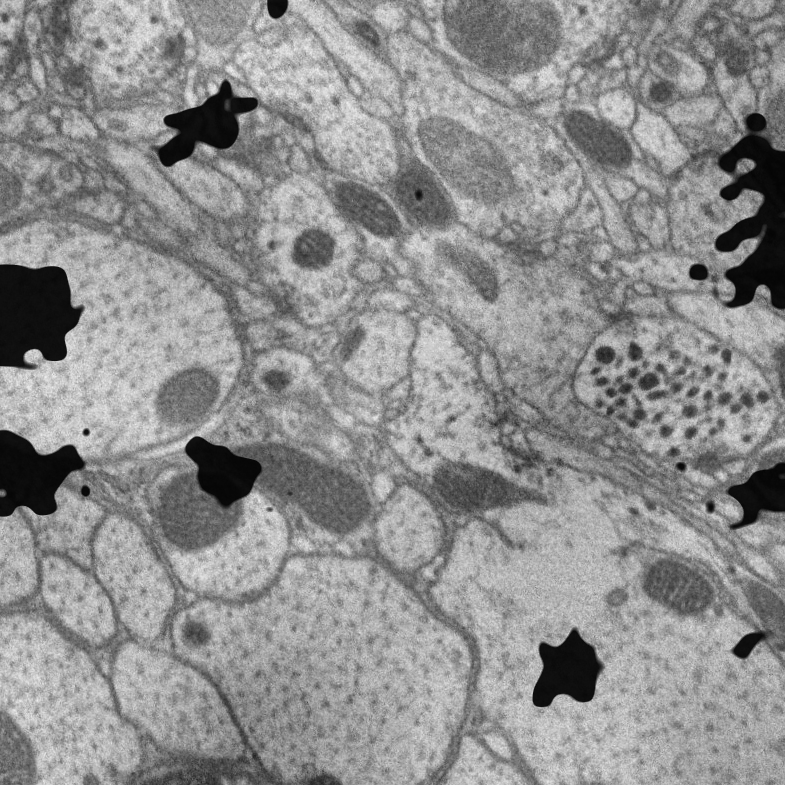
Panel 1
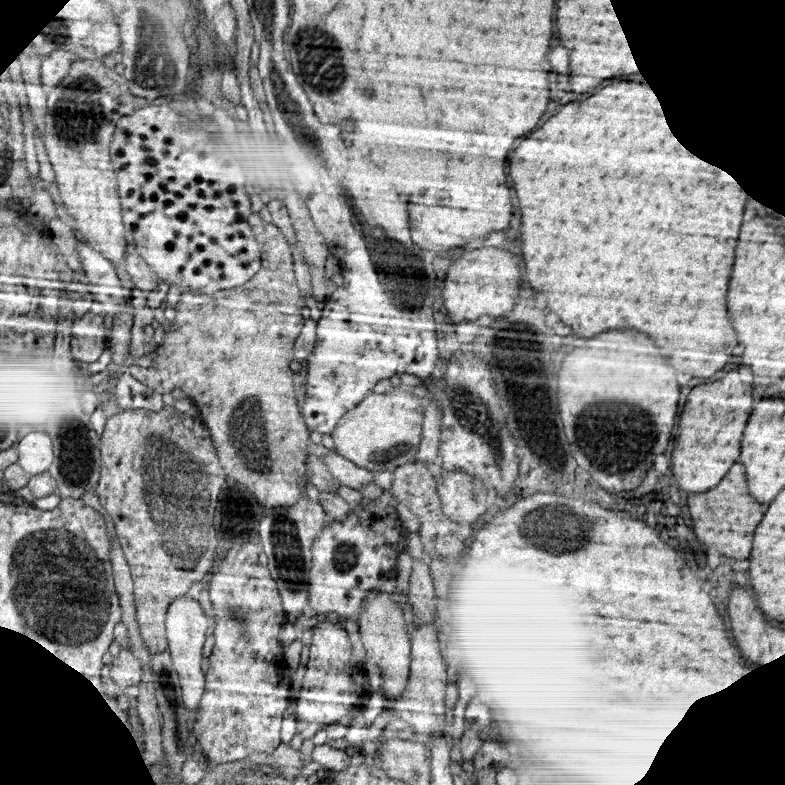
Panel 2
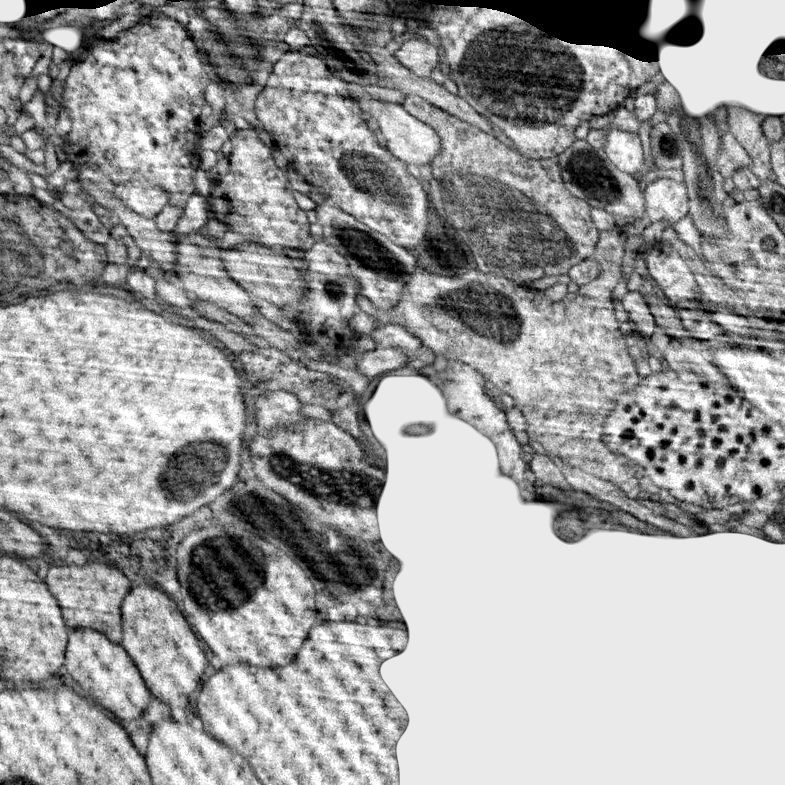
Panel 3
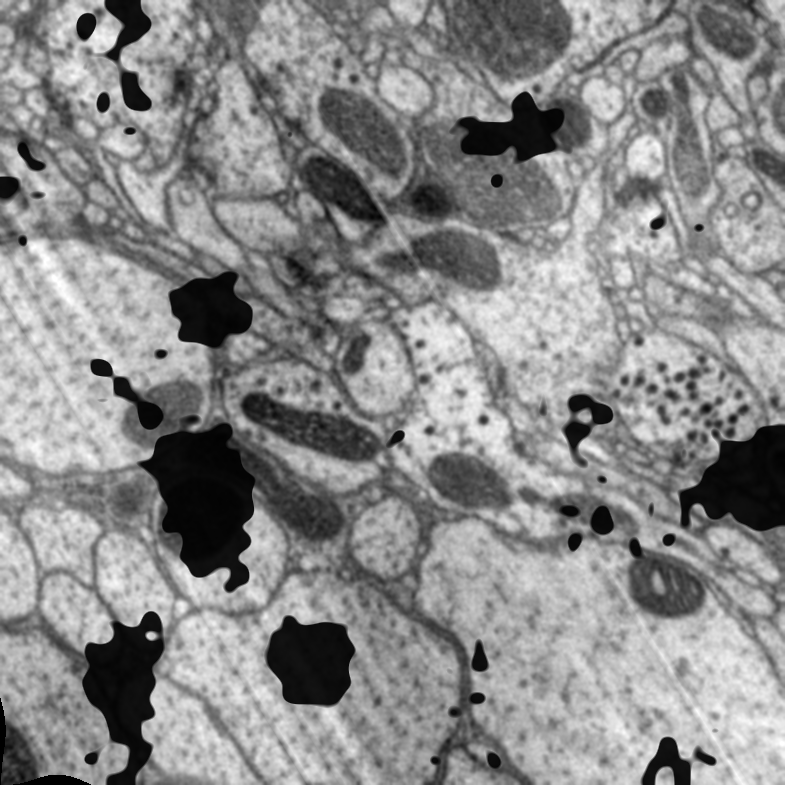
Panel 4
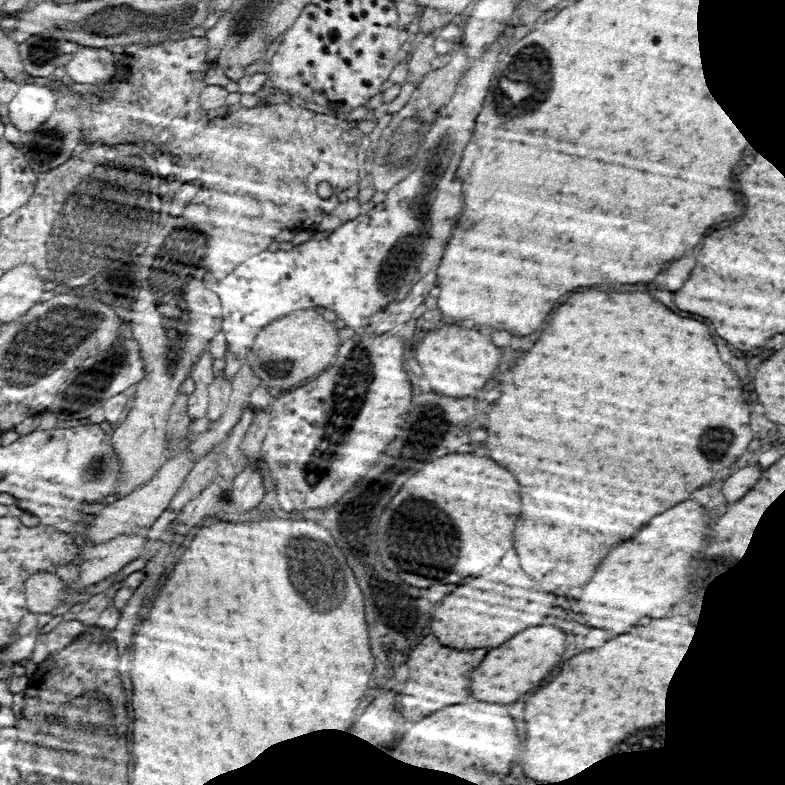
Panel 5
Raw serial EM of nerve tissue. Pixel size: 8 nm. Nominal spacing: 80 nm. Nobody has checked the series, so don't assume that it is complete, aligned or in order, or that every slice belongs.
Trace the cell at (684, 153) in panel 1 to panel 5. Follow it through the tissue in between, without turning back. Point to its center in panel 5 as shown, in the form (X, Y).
(92, 64)

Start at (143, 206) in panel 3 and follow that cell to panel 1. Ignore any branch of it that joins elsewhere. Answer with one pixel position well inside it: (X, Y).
(143, 122)

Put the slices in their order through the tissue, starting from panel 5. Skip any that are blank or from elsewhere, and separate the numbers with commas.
5, 4, 3, 2, 1

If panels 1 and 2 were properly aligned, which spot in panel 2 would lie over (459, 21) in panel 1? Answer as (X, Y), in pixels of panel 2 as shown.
(92, 621)

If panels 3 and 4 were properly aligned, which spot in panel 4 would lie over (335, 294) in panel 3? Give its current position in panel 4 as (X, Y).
(316, 239)

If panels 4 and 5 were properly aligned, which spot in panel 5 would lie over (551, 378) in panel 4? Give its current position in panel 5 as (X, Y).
(307, 176)

